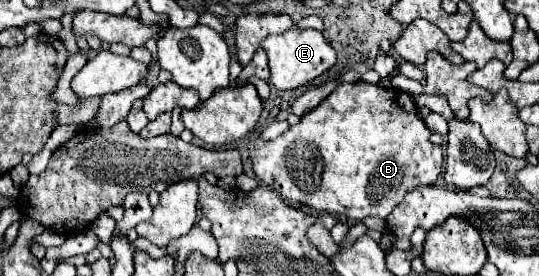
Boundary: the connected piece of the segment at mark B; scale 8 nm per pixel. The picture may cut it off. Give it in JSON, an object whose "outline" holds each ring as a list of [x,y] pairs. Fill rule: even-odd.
{"outline":[[[357,81],[357,83],[341,83],[327,99],[323,99],[313,111],[305,113],[301,117],[301,121],[293,127],[289,127],[285,133],[281,133],[277,139],[265,143],[265,141],[253,141],[249,145],[249,153],[251,153],[251,161],[253,161],[253,171],[257,175],[257,179],[271,187],[275,193],[279,193],[285,201],[297,205],[307,205],[311,209],[317,209],[319,213],[329,213],[329,215],[335,215],[343,221],[361,221],[365,217],[381,217],[385,219],[391,209],[395,205],[399,205],[403,201],[403,195],[407,193],[407,187],[417,187],[417,185],[435,185],[439,173],[441,173],[441,167],[443,167],[443,149],[439,145],[433,145],[429,141],[431,137],[431,131],[425,127],[423,119],[419,117],[415,105],[413,105],[413,99],[409,93],[405,91],[399,91],[399,89],[383,89],[379,85],[371,85],[371,83],[363,83],[363,81]]]}

